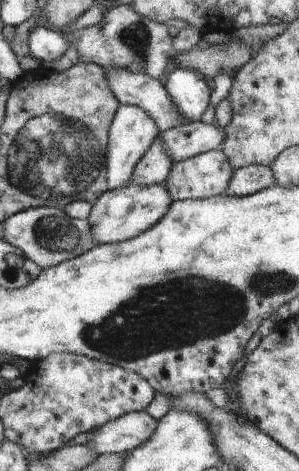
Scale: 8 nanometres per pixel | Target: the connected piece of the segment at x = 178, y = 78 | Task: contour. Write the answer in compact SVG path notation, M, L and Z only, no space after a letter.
M176 67L167 76L164 87L185 121L202 120L203 113L209 106L211 90L199 73Z

